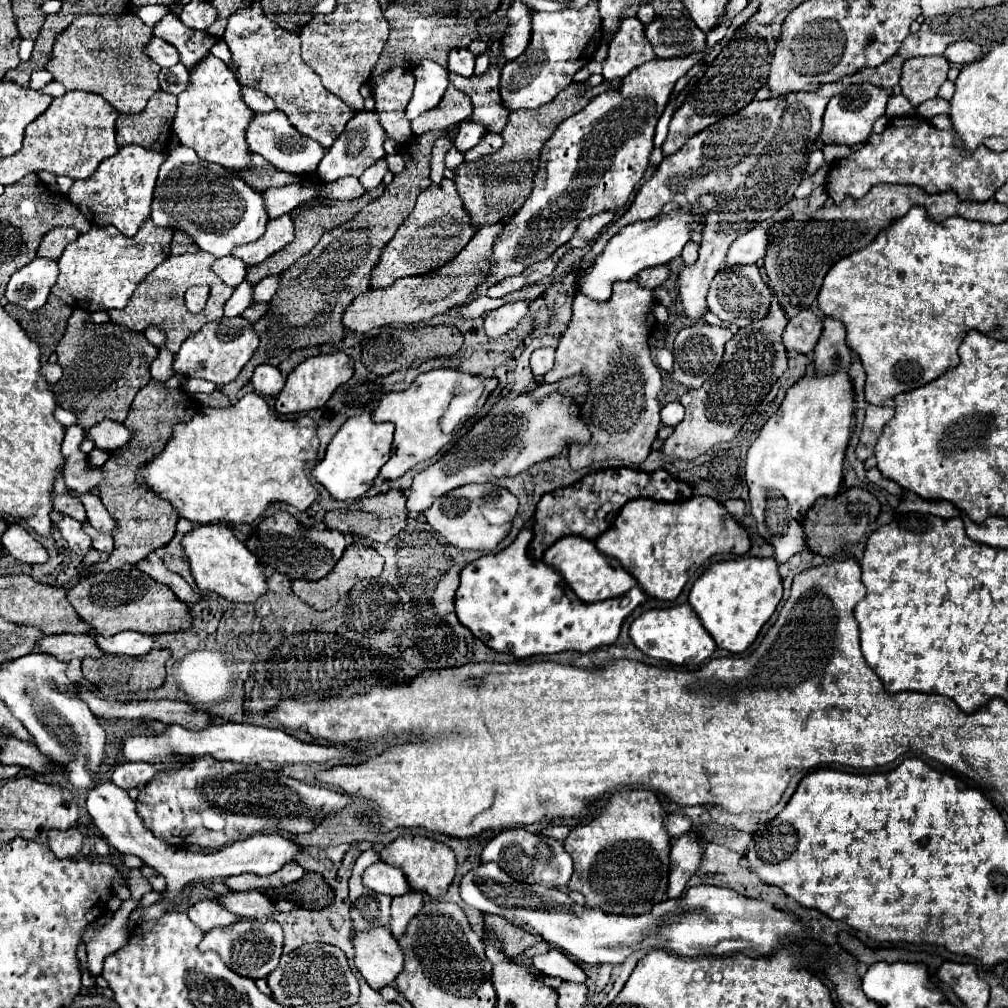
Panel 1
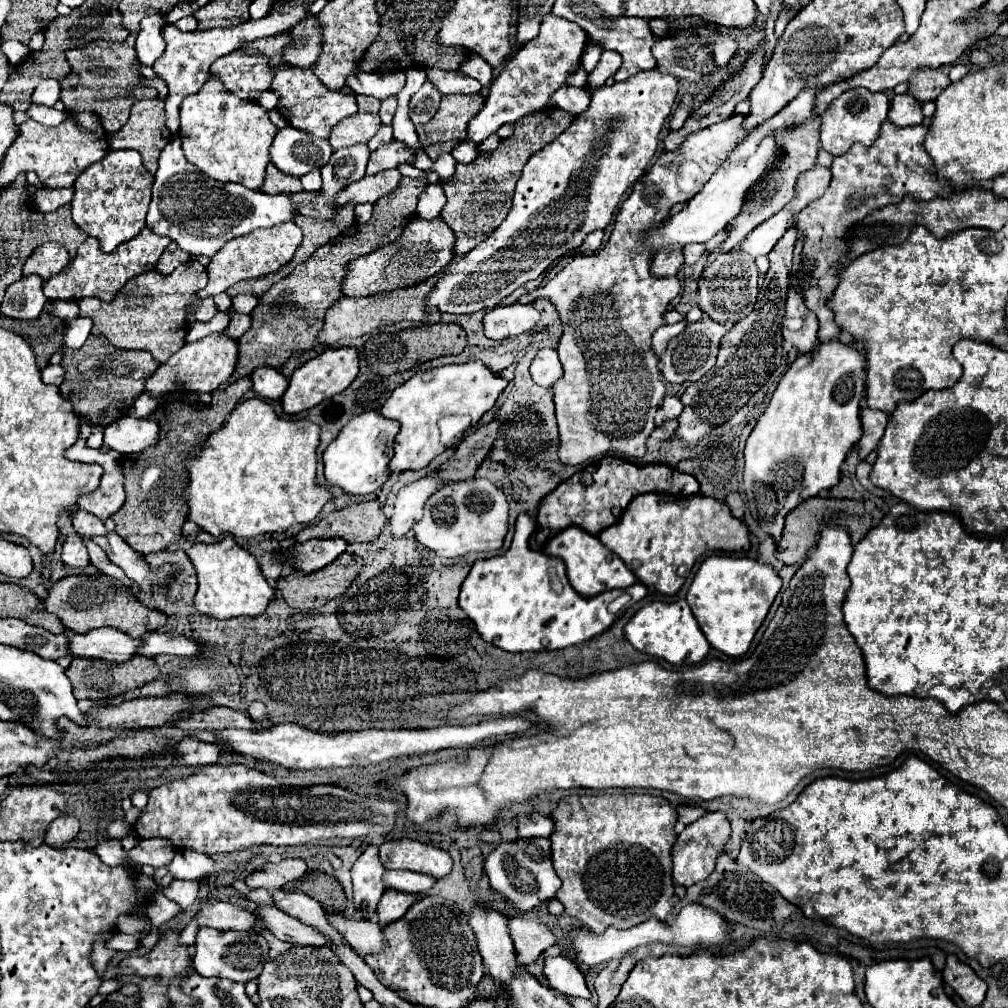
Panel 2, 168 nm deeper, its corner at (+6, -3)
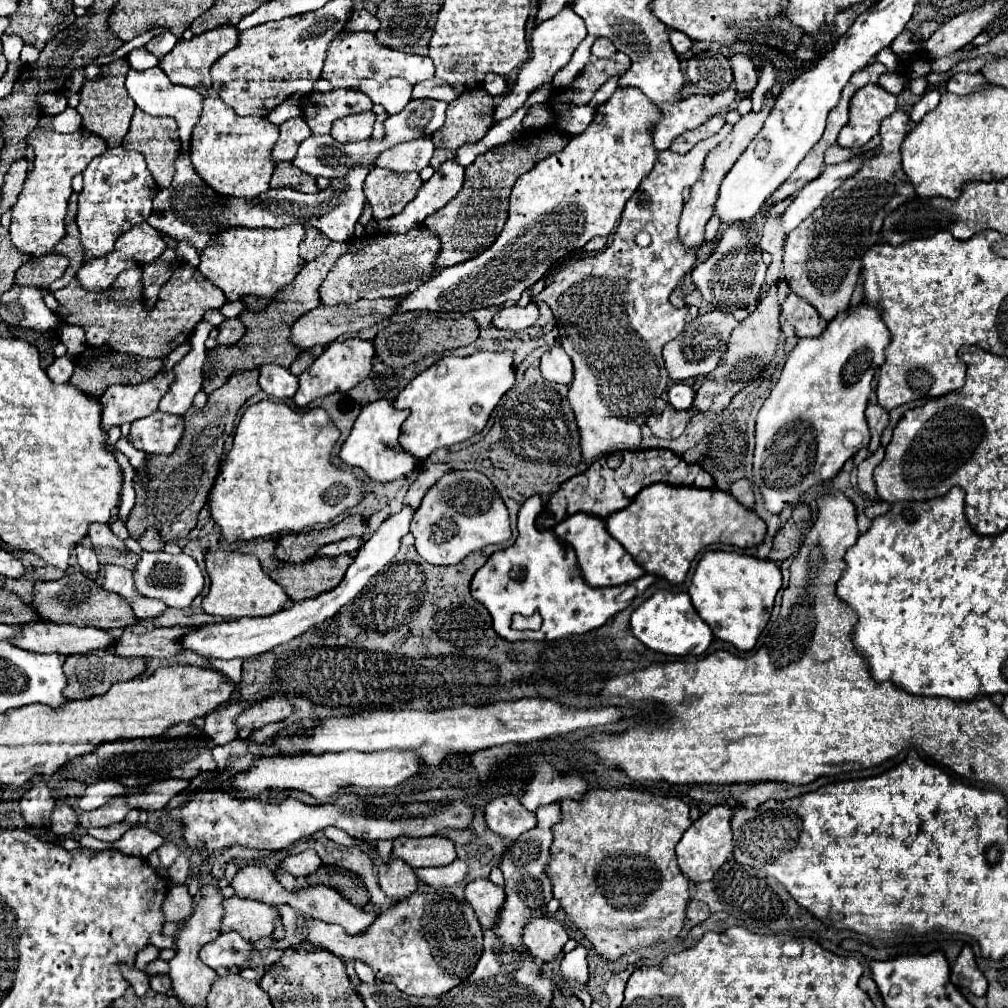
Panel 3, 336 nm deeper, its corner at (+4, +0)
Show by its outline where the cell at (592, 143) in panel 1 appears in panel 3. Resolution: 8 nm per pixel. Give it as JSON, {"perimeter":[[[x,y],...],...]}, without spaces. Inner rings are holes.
{"perimeter":[[[617,87],[617,91],[615,91],[603,105],[597,107],[593,121],[589,123],[589,127],[587,127],[583,133],[573,135],[565,149],[553,153],[549,159],[547,159],[547,157],[541,159],[531,171],[523,173],[523,175],[517,179],[517,183],[515,183],[515,187],[513,187],[513,191],[511,191],[511,199],[509,199],[509,217],[507,217],[507,223],[505,223],[501,235],[495,239],[495,243],[493,243],[489,249],[485,249],[483,253],[479,253],[477,257],[473,257],[473,259],[469,259],[469,261],[463,261],[461,265],[451,265],[449,269],[439,269],[425,285],[417,287],[413,293],[409,293],[407,297],[403,297],[403,301],[401,301],[401,305],[399,305],[399,311],[423,311],[423,309],[427,309],[427,311],[463,311],[463,313],[465,313],[465,311],[473,311],[473,309],[481,309],[481,307],[493,307],[493,305],[505,305],[505,303],[507,303],[507,305],[513,305],[513,303],[519,301],[521,293],[523,293],[525,289],[529,289],[533,283],[537,283],[537,281],[543,277],[543,273],[545,273],[555,261],[559,261],[561,257],[565,257],[567,253],[571,253],[571,251],[575,251],[575,249],[585,247],[585,243],[587,243],[591,237],[609,235],[609,233],[613,231],[617,219],[621,217],[621,211],[623,211],[627,199],[629,199],[629,197],[633,195],[633,191],[639,187],[639,183],[643,181],[643,177],[649,175],[649,171],[653,169],[653,163],[657,161],[657,149],[655,149],[655,145],[653,145],[653,135],[651,135],[651,127],[653,127],[653,121],[657,121],[657,117],[661,117],[661,113],[657,113],[657,105],[653,105],[653,101],[649,101],[639,89],[633,89],[633,87]]]}

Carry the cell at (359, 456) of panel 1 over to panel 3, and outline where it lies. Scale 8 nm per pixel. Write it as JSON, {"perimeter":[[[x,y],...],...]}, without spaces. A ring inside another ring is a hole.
{"perimeter":[[[385,399],[365,405],[365,409],[361,409],[349,437],[345,439],[345,443],[339,449],[339,461],[349,467],[359,467],[371,481],[377,481],[377,483],[389,483],[389,481],[395,481],[395,479],[411,473],[415,469],[417,459],[407,455],[401,449],[401,445],[397,443],[401,425],[407,417],[409,417],[407,409],[397,411]]]}

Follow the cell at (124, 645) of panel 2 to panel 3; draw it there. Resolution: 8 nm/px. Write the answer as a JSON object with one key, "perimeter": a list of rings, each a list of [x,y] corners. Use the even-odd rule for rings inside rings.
{"perimeter":[[[159,627],[159,629],[147,631],[147,633],[125,631],[121,637],[117,637],[117,645],[113,645],[111,651],[125,659],[131,659],[131,657],[169,659],[183,651],[177,645],[177,641],[187,631],[189,631],[189,627],[171,627],[171,629]]]}

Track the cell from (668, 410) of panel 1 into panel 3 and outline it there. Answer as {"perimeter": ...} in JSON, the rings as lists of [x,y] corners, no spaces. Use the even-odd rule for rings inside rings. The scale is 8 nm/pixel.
{"perimeter":[[[675,383],[675,385],[667,391],[669,403],[671,403],[675,409],[691,409],[693,395],[695,395],[695,391],[693,391],[689,385],[685,385],[685,383]]]}

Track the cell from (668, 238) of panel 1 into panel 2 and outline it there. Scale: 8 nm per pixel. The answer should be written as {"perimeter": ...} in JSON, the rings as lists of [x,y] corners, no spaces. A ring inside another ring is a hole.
{"perimeter":[[[821,86],[817,88],[805,88],[801,90],[781,112],[777,112],[771,120],[763,122],[759,128],[755,128],[743,142],[735,146],[735,152],[727,156],[727,160],[721,164],[721,168],[711,176],[711,180],[703,186],[703,190],[687,202],[687,206],[671,216],[663,226],[657,226],[645,236],[645,244],[657,252],[665,246],[687,246],[693,242],[707,242],[717,232],[725,230],[731,220],[741,212],[741,206],[751,190],[765,178],[767,170],[777,166],[783,160],[783,148],[777,142],[775,134],[783,130],[793,130],[801,124],[807,124],[813,120],[815,110],[815,96],[821,92]]]}

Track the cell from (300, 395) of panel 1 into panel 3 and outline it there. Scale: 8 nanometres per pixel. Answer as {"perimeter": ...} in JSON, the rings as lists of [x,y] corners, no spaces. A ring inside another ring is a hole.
{"perimeter":[[[345,339],[345,341],[333,341],[321,357],[313,361],[313,365],[301,373],[299,377],[299,389],[293,397],[293,403],[297,407],[305,407],[307,403],[315,401],[317,397],[325,397],[337,391],[349,391],[353,389],[359,381],[363,381],[371,373],[371,359],[375,355],[373,343],[363,341],[363,339]]]}

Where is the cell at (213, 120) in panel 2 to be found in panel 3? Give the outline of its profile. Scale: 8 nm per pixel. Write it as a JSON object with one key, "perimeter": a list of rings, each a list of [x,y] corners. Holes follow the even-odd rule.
{"perimeter":[[[209,89],[203,97],[203,109],[197,125],[193,127],[191,135],[191,161],[195,171],[203,177],[203,181],[213,187],[221,195],[233,195],[233,197],[257,197],[259,193],[269,189],[269,179],[275,169],[273,165],[273,145],[277,143],[277,125],[269,125],[265,117],[241,117],[233,113],[219,97],[215,89]]]}

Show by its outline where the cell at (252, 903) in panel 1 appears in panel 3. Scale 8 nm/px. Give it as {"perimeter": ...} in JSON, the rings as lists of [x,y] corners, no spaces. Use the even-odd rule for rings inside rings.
{"perimeter":[[[413,893],[395,903],[391,909],[383,911],[369,927],[369,931],[361,935],[347,935],[339,925],[321,923],[317,919],[301,917],[301,921],[309,925],[309,943],[323,947],[343,959],[359,959],[373,969],[375,979],[389,981],[399,991],[417,997],[439,999],[445,993],[449,993],[453,987],[463,983],[469,977],[469,973],[473,973],[483,951],[483,931],[473,909],[467,901],[455,899],[451,893]]]}

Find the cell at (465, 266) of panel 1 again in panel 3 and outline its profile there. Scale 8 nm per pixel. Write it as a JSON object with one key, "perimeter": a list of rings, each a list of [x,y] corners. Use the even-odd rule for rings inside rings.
{"perimeter":[[[385,297],[385,299],[375,299],[375,301],[369,301],[369,299],[361,299],[353,305],[333,305],[333,307],[327,307],[327,305],[319,305],[317,309],[305,313],[301,317],[301,321],[293,323],[293,341],[297,341],[297,347],[301,351],[309,349],[309,347],[315,347],[315,345],[321,345],[321,347],[327,347],[329,343],[333,343],[337,337],[341,337],[343,333],[357,333],[357,331],[363,331],[363,329],[369,329],[373,325],[379,325],[383,323],[385,319],[391,319],[391,315],[397,311],[397,305],[399,305],[399,297]]]}

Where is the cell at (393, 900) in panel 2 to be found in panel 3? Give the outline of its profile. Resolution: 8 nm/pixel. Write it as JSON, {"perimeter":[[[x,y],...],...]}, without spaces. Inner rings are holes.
{"perimeter":[[[371,849],[371,859],[375,861],[375,867],[379,871],[381,891],[389,899],[399,901],[399,899],[409,897],[417,891],[417,879],[415,879],[415,873],[409,865],[405,865],[403,861],[395,859],[395,857],[389,859],[389,865],[383,865],[373,849]]]}

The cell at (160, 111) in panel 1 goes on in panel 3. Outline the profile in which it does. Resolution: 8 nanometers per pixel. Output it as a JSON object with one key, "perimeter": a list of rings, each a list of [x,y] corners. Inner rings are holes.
{"perimeter":[[[135,109],[133,119],[131,119],[131,129],[129,129],[129,133],[125,135],[125,141],[123,141],[123,149],[135,149],[135,151],[145,155],[147,167],[149,167],[153,179],[157,181],[157,185],[161,189],[171,185],[171,179],[173,179],[173,173],[175,173],[173,159],[177,157],[177,151],[181,149],[179,135],[177,135],[177,123],[171,117],[153,117],[149,113],[141,111],[141,109]]]}

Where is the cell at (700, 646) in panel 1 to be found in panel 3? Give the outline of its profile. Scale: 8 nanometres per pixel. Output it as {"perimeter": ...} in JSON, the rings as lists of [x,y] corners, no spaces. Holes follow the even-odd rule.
{"perimeter":[[[657,591],[631,613],[631,631],[649,649],[665,655],[703,655],[713,641],[713,633],[693,609],[691,597],[685,591]]]}

